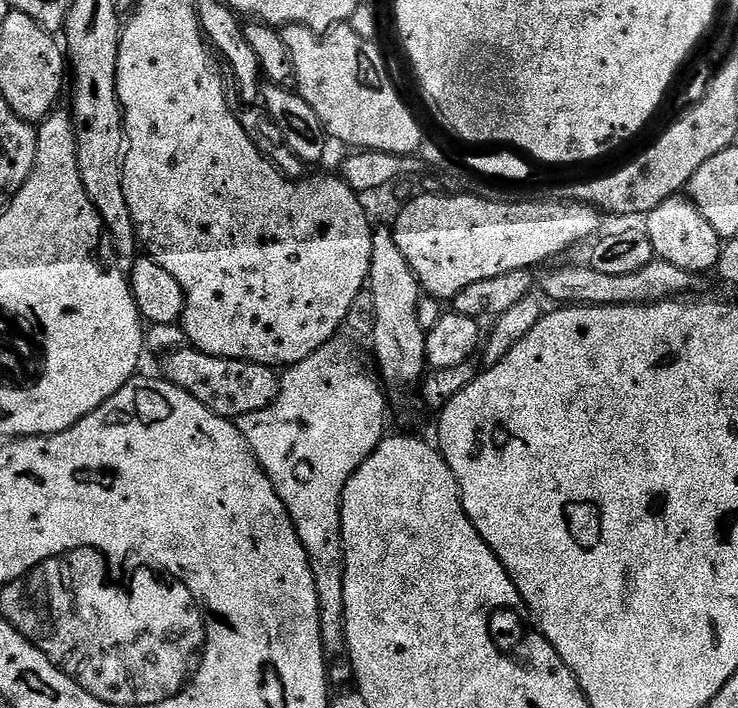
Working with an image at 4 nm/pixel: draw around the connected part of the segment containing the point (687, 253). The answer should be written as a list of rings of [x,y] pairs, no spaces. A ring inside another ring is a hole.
[[[687,195],[672,196],[662,206],[658,206],[649,212],[646,217],[646,231],[652,243],[653,253],[659,259],[670,262],[682,270],[693,274],[705,274],[717,267],[720,263],[722,241],[720,236],[706,222],[698,206]]]

